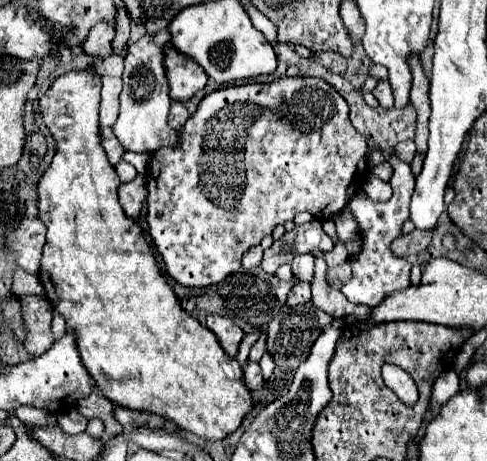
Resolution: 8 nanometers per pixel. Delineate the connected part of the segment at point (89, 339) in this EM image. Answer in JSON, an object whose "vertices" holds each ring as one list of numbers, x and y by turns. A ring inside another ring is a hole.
{"vertices":[[88,67,88,69,82,69,82,71,70,71,66,75,60,75,54,85,50,87,50,91,54,93,54,97,50,97,50,101,44,101,40,105,40,109,46,105,48,111,56,111,52,119,46,119,48,123,48,129,50,133,54,135,54,139,58,141,58,151,50,163,50,167,46,169,46,173,40,177,38,181,38,219,46,225,48,229,48,241,44,245,44,253,42,253,42,259,40,259,40,283,44,287,44,293,48,297,48,301,52,303,52,307,66,319,66,331,68,333,74,333,76,337,76,347,78,347,78,353,80,353,80,359,84,363,84,367,88,369,90,377,94,379,96,387,100,389,100,393,110,399,112,403,120,405,120,407,126,407,126,409,134,409,134,411,148,411,148,413,156,413,160,417,166,417,166,419,172,419,180,429,186,429,198,437,204,437,204,439,210,439,210,441,218,441,218,439,224,439,226,435,234,433,242,419,246,417,246,413,252,409,252,397,250,397,250,391,246,389,244,381,242,381,242,369,240,365,228,357,224,353,224,349,220,347,218,339,214,337,214,333,210,329,206,329,204,325,200,325,200,321,196,321,194,317,190,315,184,315,184,309,180,307,180,301,178,297,174,295,172,287,168,285,166,277,162,275,162,269,158,267,156,263,156,257,154,257,154,249,152,249,152,243,142,235,142,229,126,217,120,201,118,201,118,187,122,185,122,181,118,179,114,167,108,163,108,157,106,157,106,151,100,143,100,127,98,127,98,105,100,105,100,89,102,89,102,81,100,81,100,75,96,75,94,67]]}

